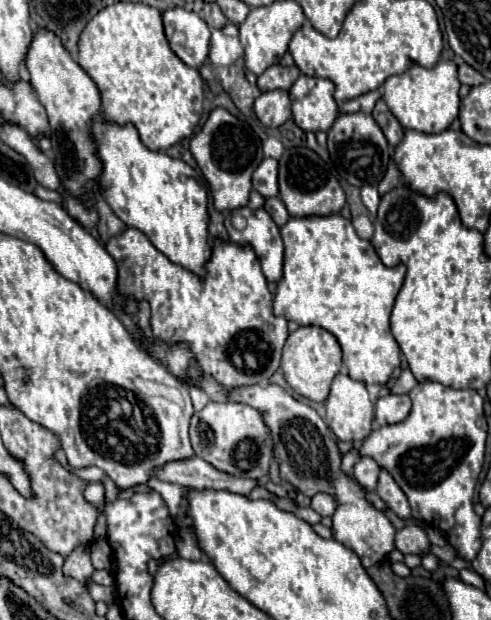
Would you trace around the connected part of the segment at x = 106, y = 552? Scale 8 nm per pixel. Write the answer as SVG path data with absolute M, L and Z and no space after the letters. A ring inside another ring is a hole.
M104 538L94 542L90 550L92 550L92 564L96 570L106 570L112 566L112 550Z

